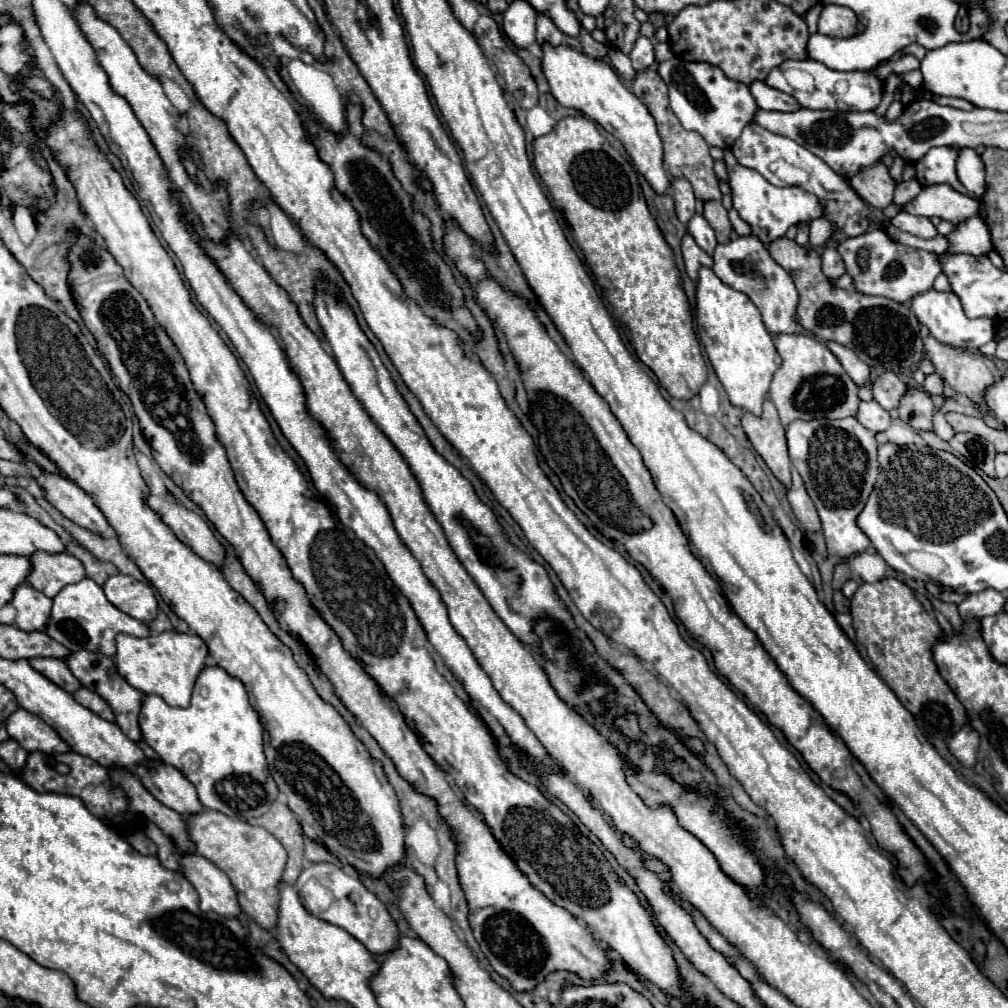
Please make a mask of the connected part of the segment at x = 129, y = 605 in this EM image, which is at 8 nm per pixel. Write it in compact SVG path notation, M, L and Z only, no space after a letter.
M110 576L104 584L104 594L118 610L136 620L152 622L158 616L158 600L154 590L146 582L140 582L132 576Z

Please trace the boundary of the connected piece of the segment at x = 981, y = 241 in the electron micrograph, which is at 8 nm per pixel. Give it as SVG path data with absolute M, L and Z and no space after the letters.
M976 214L964 222L960 222L954 232L948 234L950 248L948 252L966 252L966 254L988 254L992 250L990 230L986 222Z

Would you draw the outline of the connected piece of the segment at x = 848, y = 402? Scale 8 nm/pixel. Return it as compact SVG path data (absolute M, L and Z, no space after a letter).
M778 334L774 338L776 350L782 356L782 368L774 374L770 386L770 400L774 402L780 420L788 426L792 420L816 420L816 418L848 418L858 412L858 386L844 374L838 358L818 340L802 334Z

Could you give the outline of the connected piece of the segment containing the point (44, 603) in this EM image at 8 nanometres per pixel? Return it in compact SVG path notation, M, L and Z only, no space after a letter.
M20 586L16 590L12 602L16 608L16 626L24 632L44 632L50 620L52 598L44 596L40 590L32 586Z

